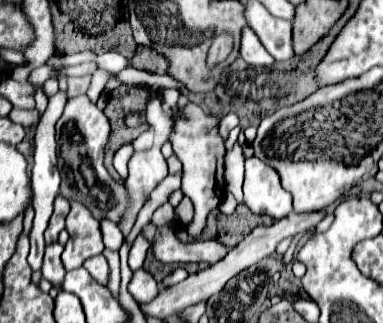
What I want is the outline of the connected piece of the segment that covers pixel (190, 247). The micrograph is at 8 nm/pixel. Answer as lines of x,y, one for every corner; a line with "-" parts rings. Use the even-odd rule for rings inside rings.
165,223
157,229
153,237
153,255
161,263
217,263
225,253
227,247
219,241
193,241
183,243
175,235
173,223

